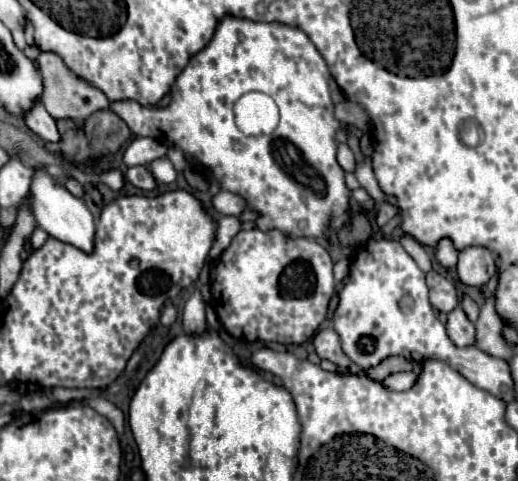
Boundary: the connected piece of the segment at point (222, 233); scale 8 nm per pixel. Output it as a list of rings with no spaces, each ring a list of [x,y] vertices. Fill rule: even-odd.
[[[219,217],[217,219],[217,239],[213,243],[213,249],[209,253],[209,259],[219,257],[231,243],[231,239],[241,231],[241,219],[239,217]]]

